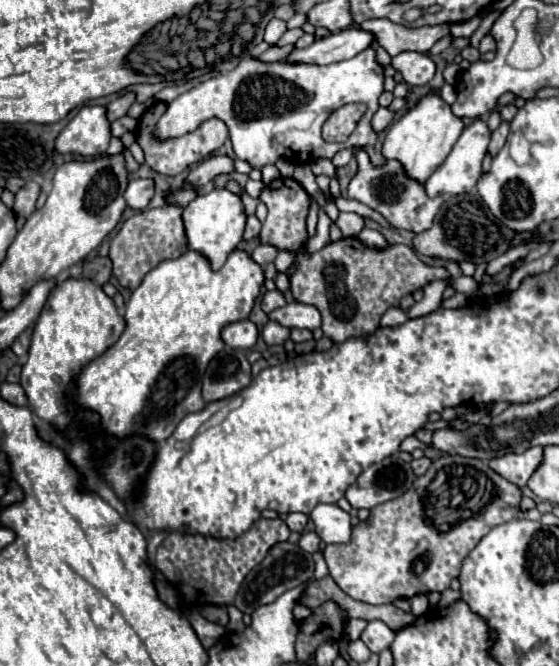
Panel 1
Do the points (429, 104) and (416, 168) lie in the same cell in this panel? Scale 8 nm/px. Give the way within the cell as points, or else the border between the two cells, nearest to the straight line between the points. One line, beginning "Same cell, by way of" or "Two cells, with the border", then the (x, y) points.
Same cell, by way of (423, 136)

